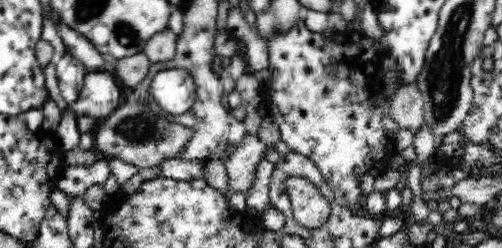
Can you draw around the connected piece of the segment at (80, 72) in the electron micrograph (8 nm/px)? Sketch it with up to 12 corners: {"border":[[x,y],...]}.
{"border":[[66,52],[56,63],[62,98],[71,108],[84,87],[87,69]]}

